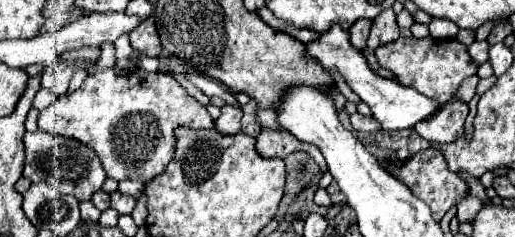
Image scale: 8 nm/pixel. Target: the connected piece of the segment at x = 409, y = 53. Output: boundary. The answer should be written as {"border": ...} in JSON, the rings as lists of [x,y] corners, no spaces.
{"border":[[[431,36],[427,38],[399,38],[391,44],[385,44],[375,50],[375,56],[379,60],[379,66],[393,72],[393,78],[409,88],[415,88],[417,92],[445,104],[459,88],[459,84],[473,76],[477,72],[477,66],[471,62],[467,54],[467,46],[463,46],[457,40],[435,40]]]}

